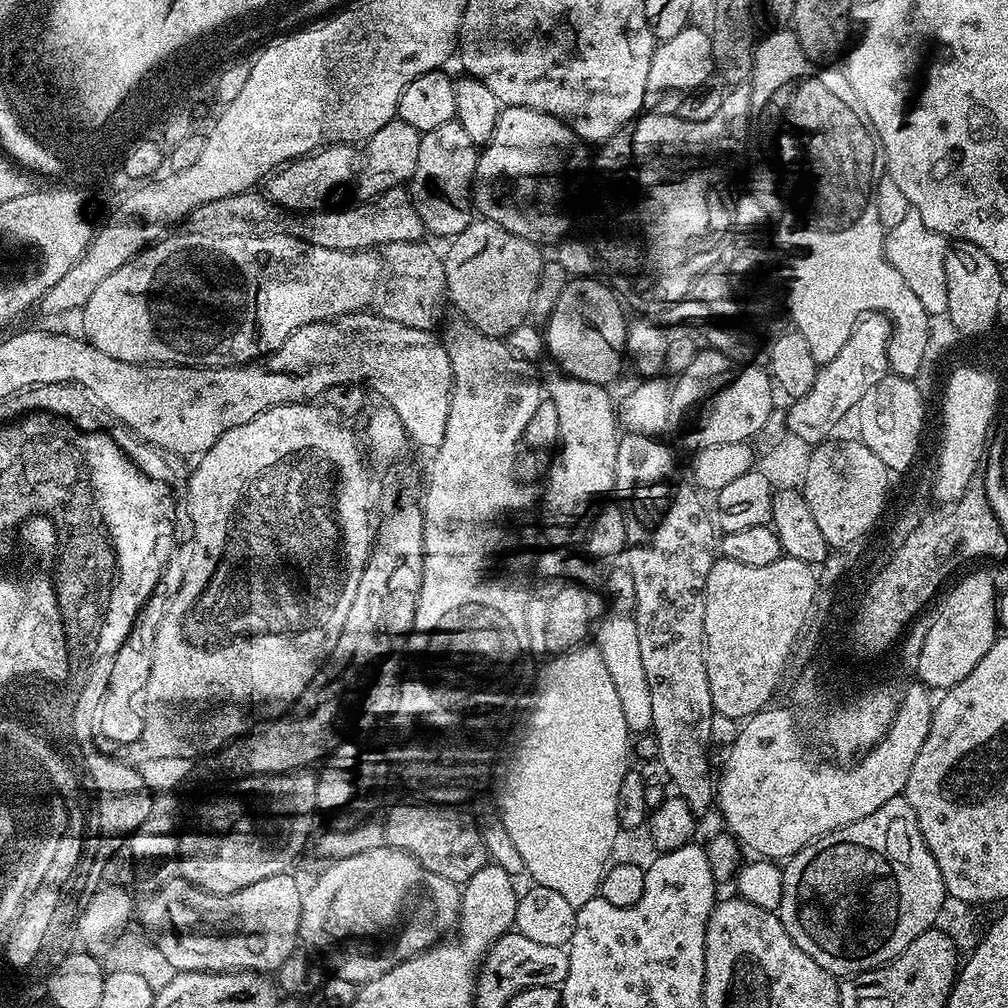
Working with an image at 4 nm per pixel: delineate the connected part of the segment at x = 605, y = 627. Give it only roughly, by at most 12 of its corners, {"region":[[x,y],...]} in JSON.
{"region":[[611,615],[594,646],[618,686],[629,733],[652,726],[636,622]]}

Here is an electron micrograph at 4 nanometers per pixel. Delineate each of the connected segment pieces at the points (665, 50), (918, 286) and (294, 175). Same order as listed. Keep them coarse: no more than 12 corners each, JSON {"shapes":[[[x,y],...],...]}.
{"shapes":[[[695,26],[650,58],[645,109],[679,113],[713,79],[712,37]],[[911,210],[884,256],[929,317],[948,311],[949,241]],[[330,144],[267,177],[266,195],[292,212],[325,207],[353,179],[358,152]]]}

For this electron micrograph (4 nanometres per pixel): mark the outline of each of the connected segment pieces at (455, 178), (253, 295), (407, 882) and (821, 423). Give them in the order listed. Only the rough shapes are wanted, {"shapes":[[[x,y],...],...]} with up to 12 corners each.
{"shapes":[[[451,120],[423,133],[410,181],[425,229],[474,219],[478,146]],[[165,235],[82,309],[131,364],[231,368],[363,312],[382,260]],[[381,846],[302,892],[300,938],[358,986],[455,933],[461,885]],[[869,314],[787,405],[808,446],[889,375],[892,322]]]}

